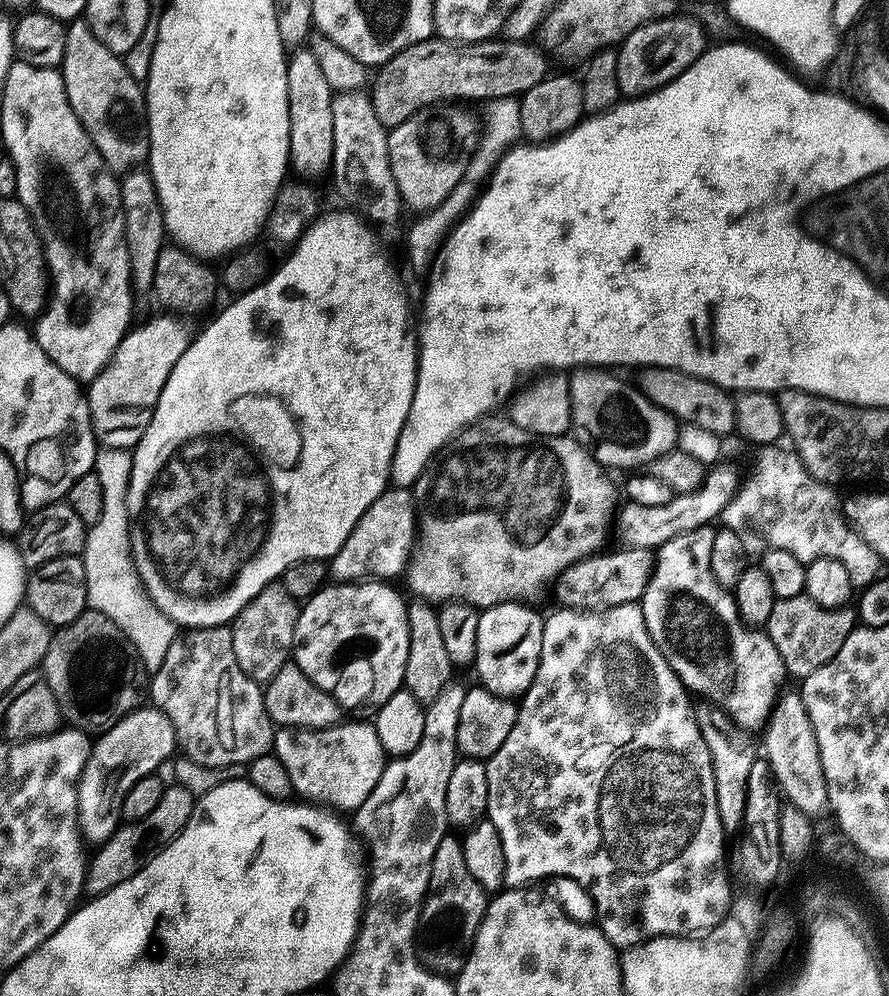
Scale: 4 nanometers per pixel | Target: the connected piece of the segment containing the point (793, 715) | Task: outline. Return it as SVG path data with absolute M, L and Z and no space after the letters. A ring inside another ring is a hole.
M785 691L776 700L772 705L771 715L763 725L763 732L763 755L782 796L784 791L783 799L806 815L819 817L819 812L828 808L828 787L822 770L818 742L814 738L812 723L806 714L806 706L799 691Z

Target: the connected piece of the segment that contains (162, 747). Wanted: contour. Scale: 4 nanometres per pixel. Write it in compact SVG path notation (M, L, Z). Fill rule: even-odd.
M155 706L137 708L95 741L87 766L80 776L80 831L85 841L92 843L93 840L93 845L99 846L116 833L122 823L122 802L126 794L130 794L130 786L153 775L163 760L171 761L172 751L177 751L177 748L174 726Z

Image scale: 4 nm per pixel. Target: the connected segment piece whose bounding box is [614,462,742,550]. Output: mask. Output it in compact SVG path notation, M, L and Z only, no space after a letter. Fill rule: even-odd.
M717 462L711 465L705 471L701 484L693 492L673 495L665 505L621 503L614 516L614 528L616 526L616 536L622 542L620 544L624 548L658 550L678 534L686 534L695 528L711 525L711 520L716 520L721 515L726 505L735 498L742 484L739 470L732 464L724 463Z

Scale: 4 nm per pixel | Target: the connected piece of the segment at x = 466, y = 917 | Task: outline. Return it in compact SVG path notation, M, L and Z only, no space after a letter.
M445 834L442 842L438 842L438 850L434 850L434 858L430 862L432 889L420 910L418 929L424 967L445 978L455 977L462 970L462 966L466 966L468 951L476 941L489 901L484 887L470 879L463 839L459 835L452 835Z

